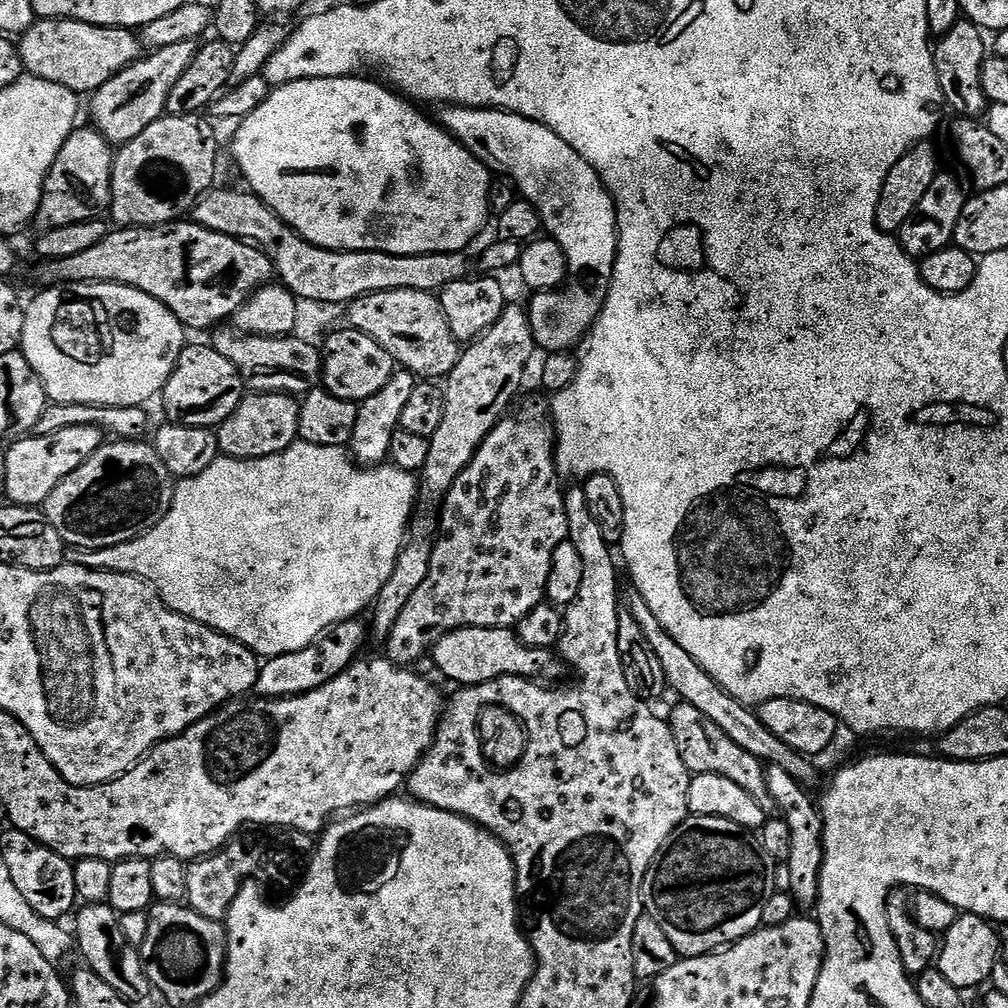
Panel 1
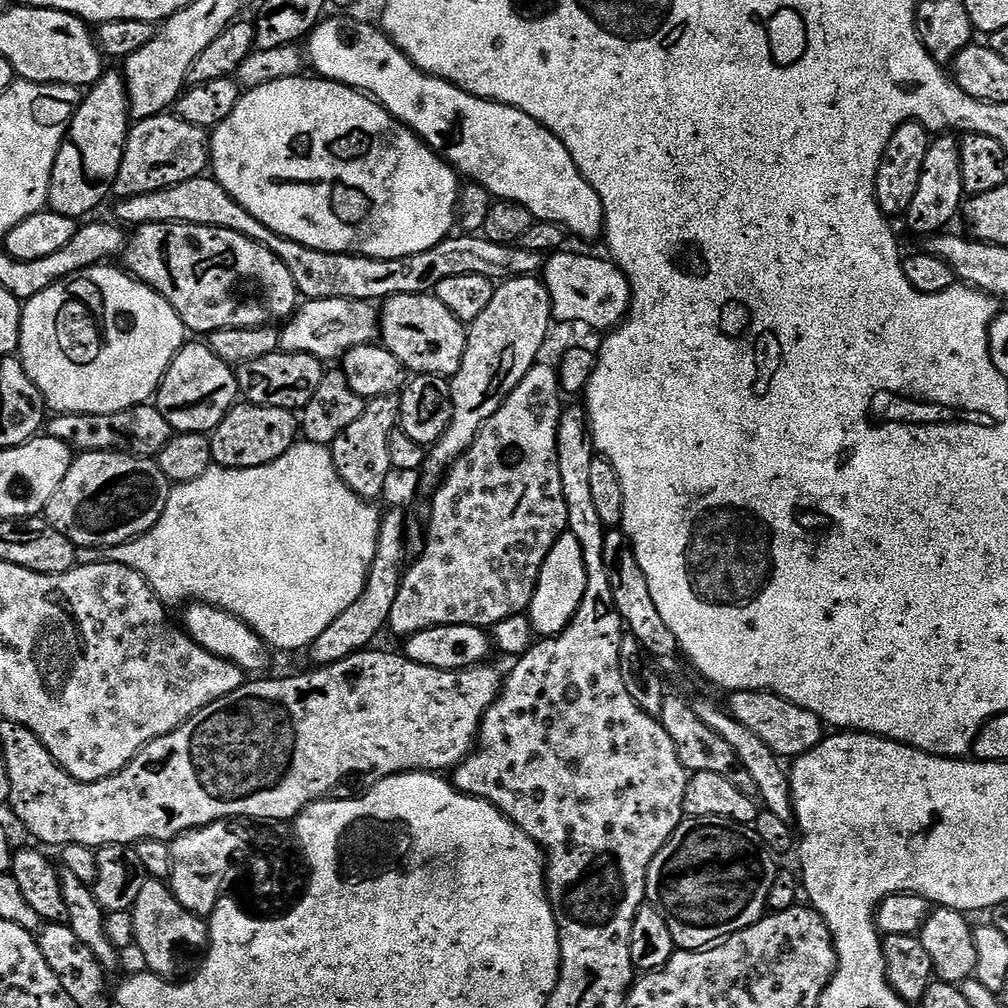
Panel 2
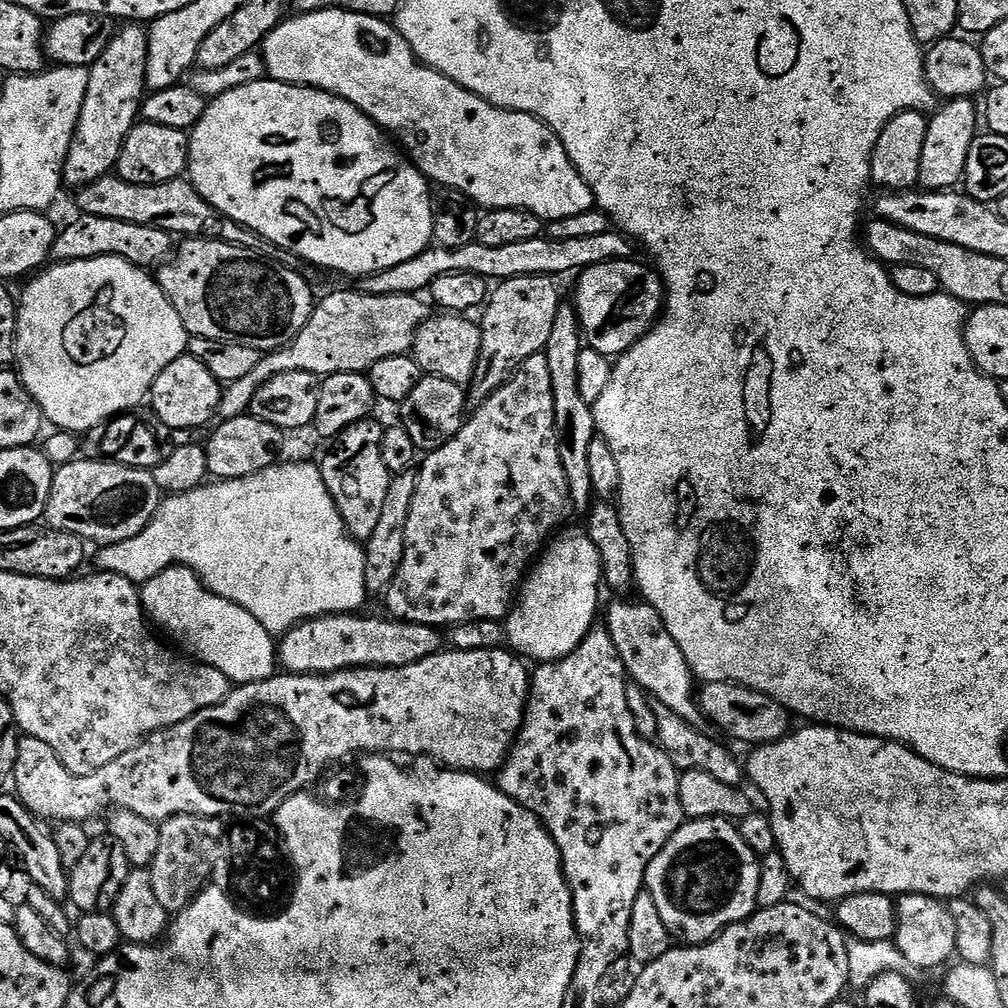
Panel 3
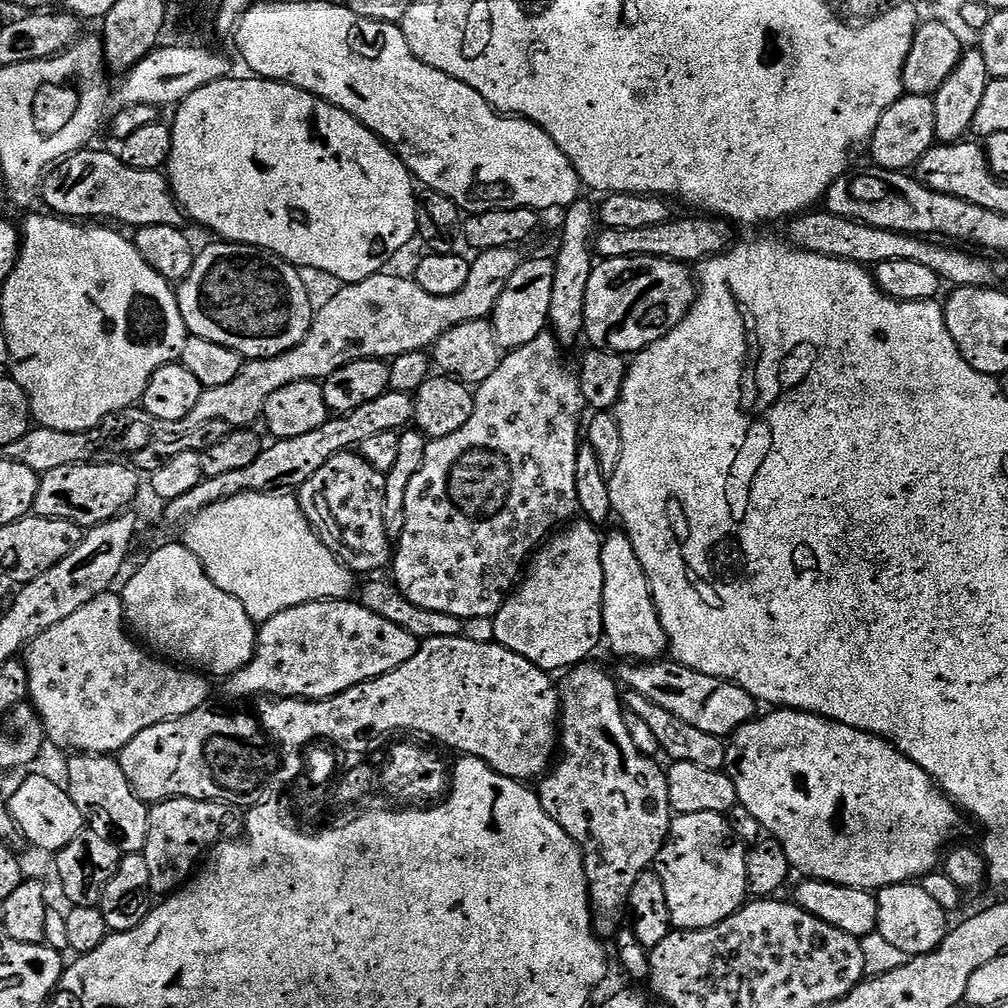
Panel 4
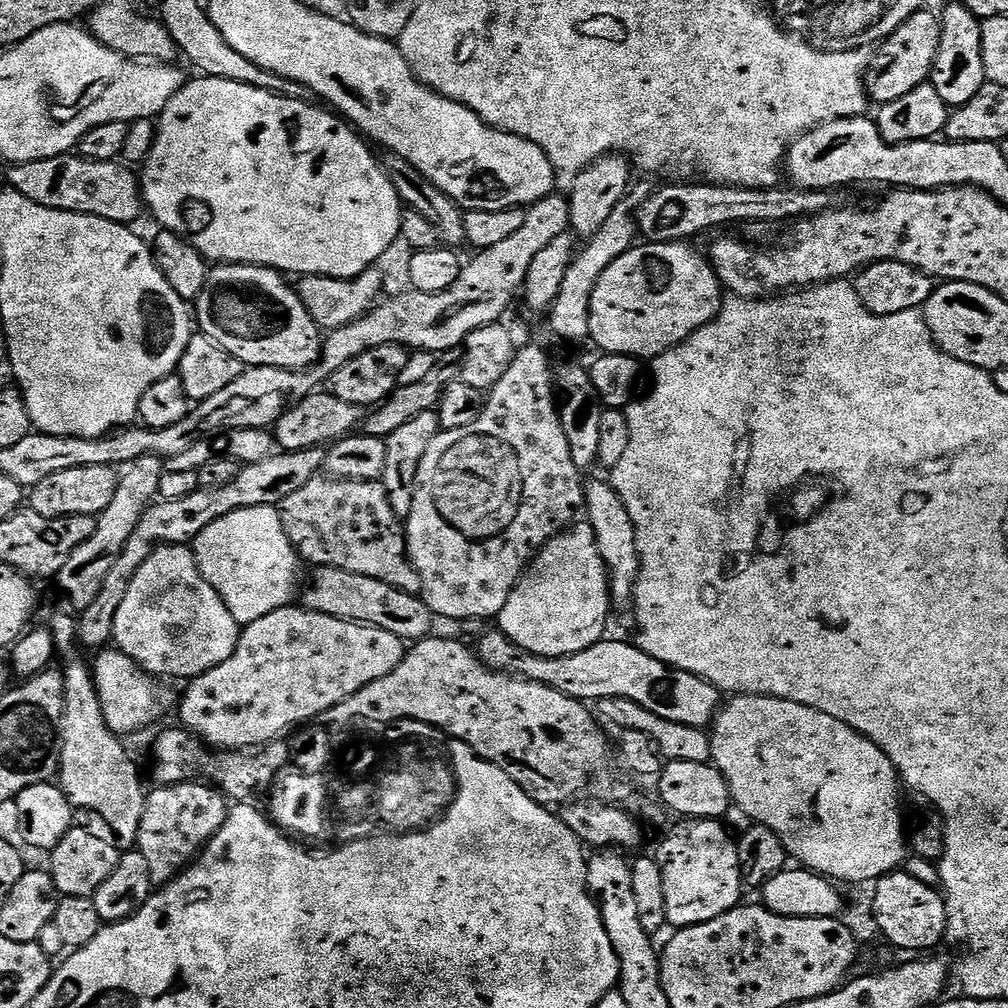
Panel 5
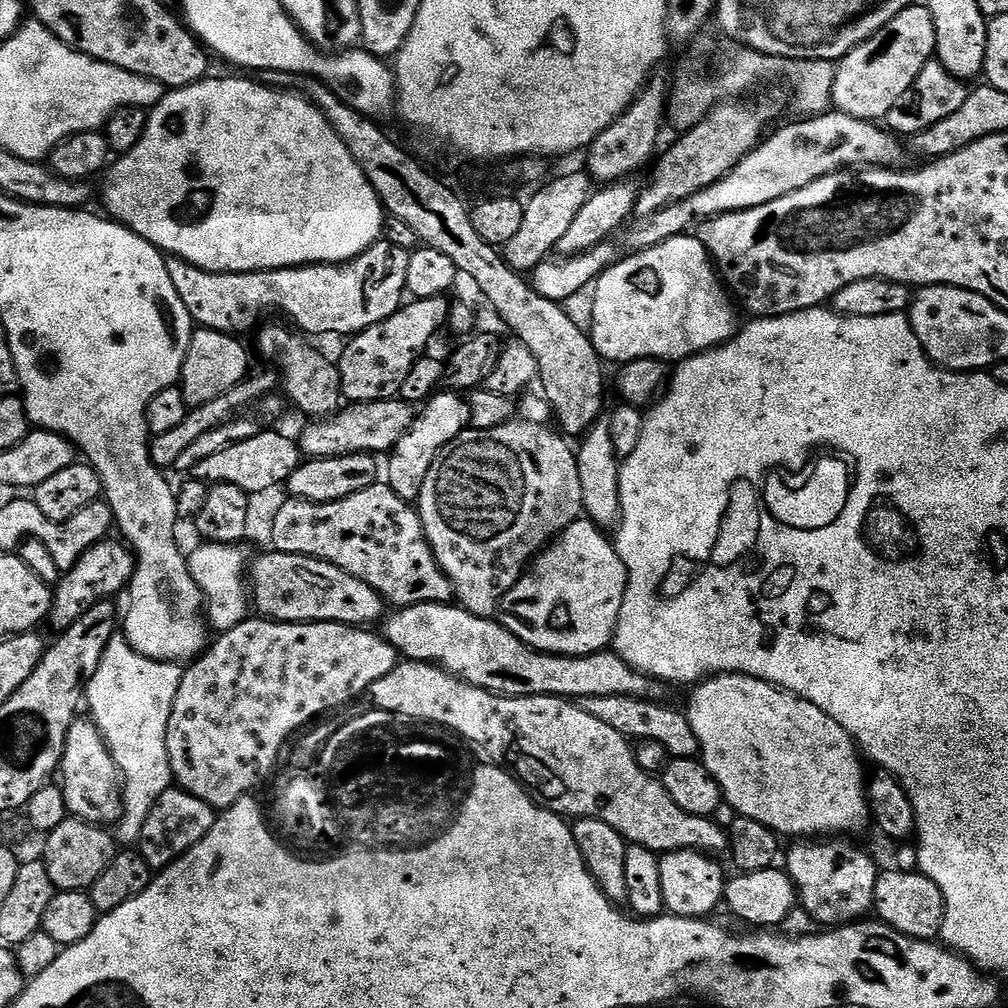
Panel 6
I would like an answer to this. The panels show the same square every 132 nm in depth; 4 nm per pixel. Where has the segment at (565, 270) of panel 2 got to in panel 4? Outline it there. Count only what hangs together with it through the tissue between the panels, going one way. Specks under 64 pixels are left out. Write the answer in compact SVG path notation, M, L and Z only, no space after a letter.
M653 256L600 260L586 285L584 336L589 340L587 343L607 352L638 353L670 334L686 318L697 291L693 269L687 264Z

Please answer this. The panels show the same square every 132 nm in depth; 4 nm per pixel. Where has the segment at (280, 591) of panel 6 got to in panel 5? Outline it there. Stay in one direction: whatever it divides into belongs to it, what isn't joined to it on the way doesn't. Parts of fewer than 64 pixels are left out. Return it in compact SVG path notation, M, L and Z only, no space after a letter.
M317 567L313 572L316 573L308 589L302 592L303 607L312 612L355 624L373 624L376 628L390 630L390 634L398 634L398 638L405 642L427 640L433 635L434 617L430 606L426 606L420 596L406 594L386 582L378 582L378 578L366 578L346 570Z

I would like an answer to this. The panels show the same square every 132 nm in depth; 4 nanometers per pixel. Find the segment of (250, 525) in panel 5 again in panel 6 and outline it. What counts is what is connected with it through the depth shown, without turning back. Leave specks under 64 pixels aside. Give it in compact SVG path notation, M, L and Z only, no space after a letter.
M204 542L199 546L201 548L187 553L188 572L205 598L206 623L209 629L217 633L229 632L250 616L250 596L246 591L246 569L250 564L249 557L244 557L243 547L234 544Z

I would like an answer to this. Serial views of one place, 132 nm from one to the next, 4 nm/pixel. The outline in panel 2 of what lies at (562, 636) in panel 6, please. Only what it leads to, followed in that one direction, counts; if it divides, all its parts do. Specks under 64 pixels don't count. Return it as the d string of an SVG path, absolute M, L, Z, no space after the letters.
M566 531L556 539L550 554L546 554L546 562L542 562L542 570L538 574L532 603L526 613L532 621L533 633L547 638L566 630L582 602L582 594L586 594L586 562L582 558L582 546L572 532Z

